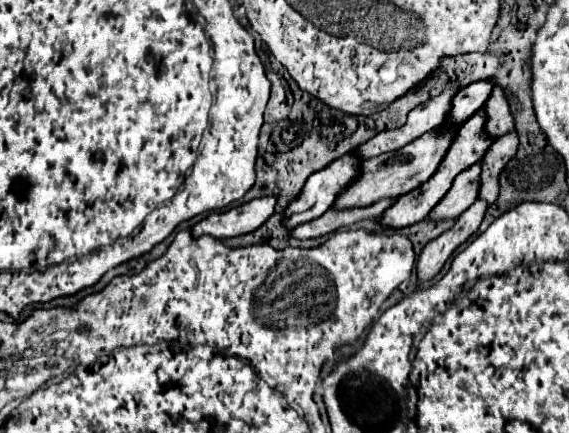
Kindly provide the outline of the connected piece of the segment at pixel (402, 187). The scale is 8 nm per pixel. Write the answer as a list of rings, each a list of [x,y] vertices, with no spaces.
[[[456,129],[430,131],[398,151],[390,151],[390,153],[382,153],[372,159],[364,159],[358,179],[354,179],[354,183],[350,183],[350,187],[346,187],[346,191],[342,191],[342,195],[338,195],[338,199],[334,201],[334,209],[368,207],[380,199],[396,199],[400,195],[406,195],[406,193],[418,189],[438,169],[438,163],[446,155],[454,135],[456,135]]]

